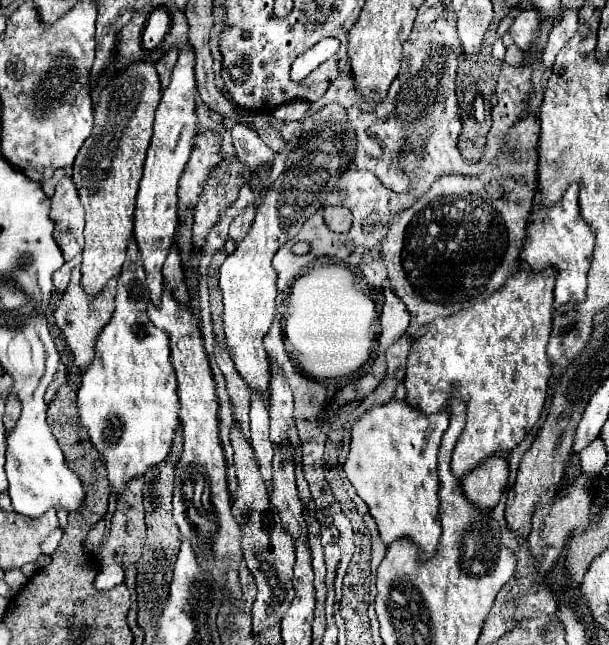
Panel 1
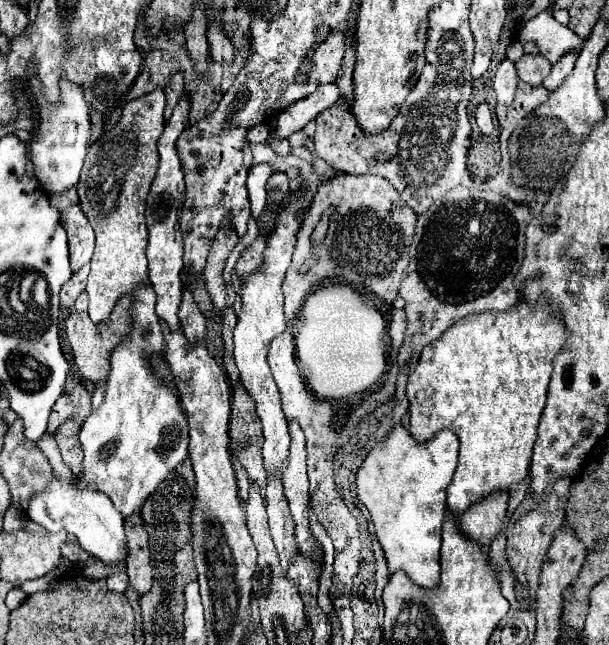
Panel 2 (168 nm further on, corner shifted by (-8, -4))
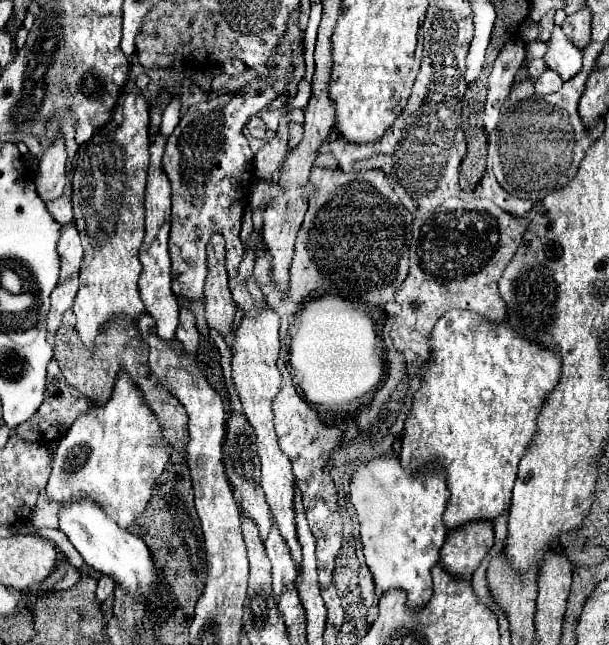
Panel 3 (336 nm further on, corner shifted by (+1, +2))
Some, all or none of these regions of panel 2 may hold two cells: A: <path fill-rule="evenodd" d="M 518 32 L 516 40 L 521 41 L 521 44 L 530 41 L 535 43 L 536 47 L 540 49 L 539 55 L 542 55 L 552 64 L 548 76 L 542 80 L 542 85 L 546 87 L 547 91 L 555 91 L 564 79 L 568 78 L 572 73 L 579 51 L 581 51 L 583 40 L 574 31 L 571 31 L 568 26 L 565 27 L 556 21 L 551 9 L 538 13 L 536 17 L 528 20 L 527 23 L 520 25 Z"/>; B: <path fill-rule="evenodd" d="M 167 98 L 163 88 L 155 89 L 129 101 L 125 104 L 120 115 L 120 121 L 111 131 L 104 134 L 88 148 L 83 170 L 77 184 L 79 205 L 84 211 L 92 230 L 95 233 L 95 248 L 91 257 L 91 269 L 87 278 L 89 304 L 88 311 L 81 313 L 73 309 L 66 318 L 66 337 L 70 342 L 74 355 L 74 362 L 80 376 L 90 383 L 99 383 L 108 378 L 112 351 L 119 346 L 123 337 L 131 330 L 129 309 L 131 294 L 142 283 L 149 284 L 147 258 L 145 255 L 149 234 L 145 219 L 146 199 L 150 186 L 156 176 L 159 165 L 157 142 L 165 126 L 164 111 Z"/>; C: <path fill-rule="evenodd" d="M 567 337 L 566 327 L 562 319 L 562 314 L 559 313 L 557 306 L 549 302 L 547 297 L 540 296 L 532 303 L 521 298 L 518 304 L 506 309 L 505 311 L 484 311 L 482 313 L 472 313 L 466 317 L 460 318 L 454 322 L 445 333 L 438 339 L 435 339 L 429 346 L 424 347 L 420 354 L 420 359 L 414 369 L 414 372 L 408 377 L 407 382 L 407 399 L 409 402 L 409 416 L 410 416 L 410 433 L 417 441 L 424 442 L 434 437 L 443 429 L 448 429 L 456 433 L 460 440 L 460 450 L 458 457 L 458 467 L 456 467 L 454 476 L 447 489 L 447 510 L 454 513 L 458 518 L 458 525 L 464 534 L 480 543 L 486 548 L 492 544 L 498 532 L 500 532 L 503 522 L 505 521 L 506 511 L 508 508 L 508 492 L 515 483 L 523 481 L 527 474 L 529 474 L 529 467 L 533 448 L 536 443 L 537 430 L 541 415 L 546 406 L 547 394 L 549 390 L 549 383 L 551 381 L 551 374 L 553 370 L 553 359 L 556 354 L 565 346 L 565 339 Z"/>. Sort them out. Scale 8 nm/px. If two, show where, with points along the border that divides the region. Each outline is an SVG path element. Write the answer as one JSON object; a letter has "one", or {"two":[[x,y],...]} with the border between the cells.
{"A":{"two":[[578,52],[571,50],[565,52],[552,64]]},"B":{"two":[[130,294],[124,294],[105,319],[99,322],[94,322],[87,311]]},"C":{"two":[[507,492],[504,489],[492,491],[475,503],[470,504],[457,516]]}}

